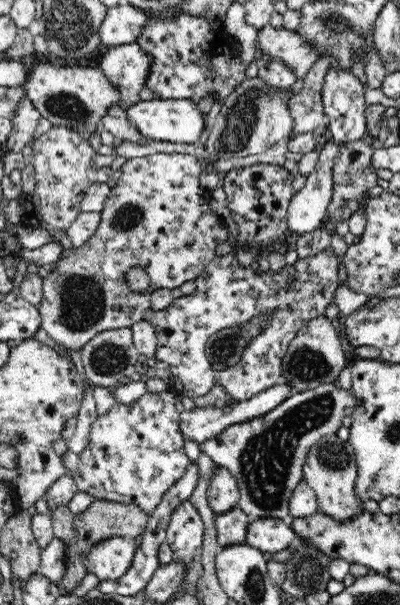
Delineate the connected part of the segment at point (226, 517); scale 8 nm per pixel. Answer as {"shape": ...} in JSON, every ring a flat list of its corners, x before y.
{"shape":[[234,505,226,513,216,515,217,542,221,547,232,543,244,543,252,519,239,505]]}

